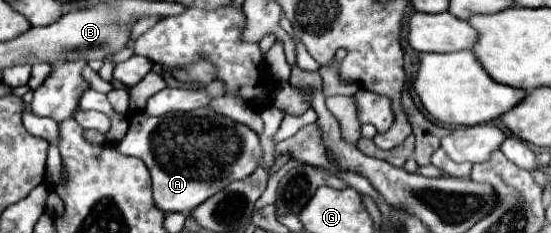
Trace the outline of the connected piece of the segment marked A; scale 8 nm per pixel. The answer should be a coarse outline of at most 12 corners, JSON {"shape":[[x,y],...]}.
{"shape":[[209,108],[137,112],[117,150],[157,208],[189,214],[261,160],[259,136]]}

